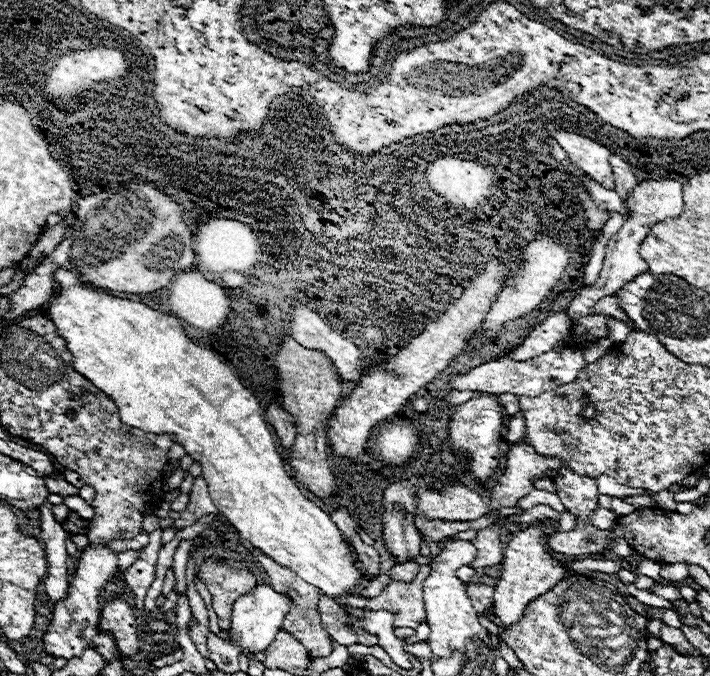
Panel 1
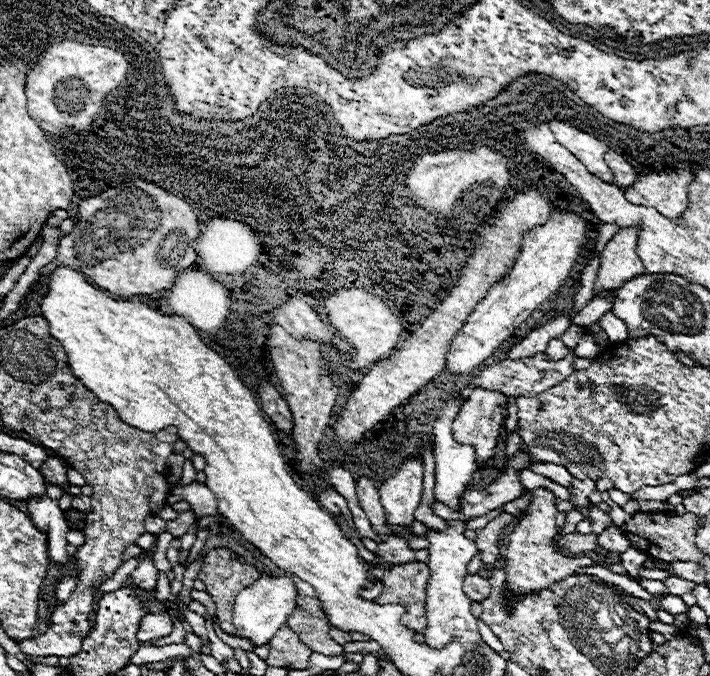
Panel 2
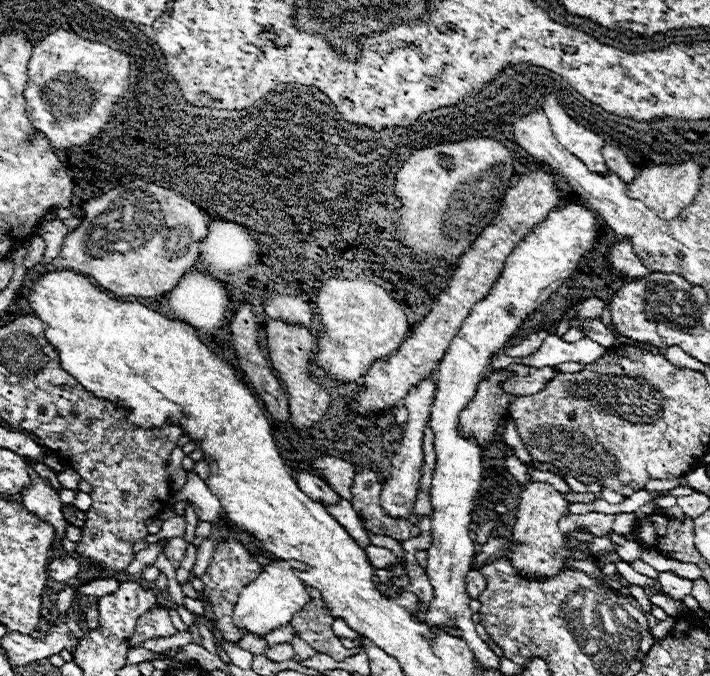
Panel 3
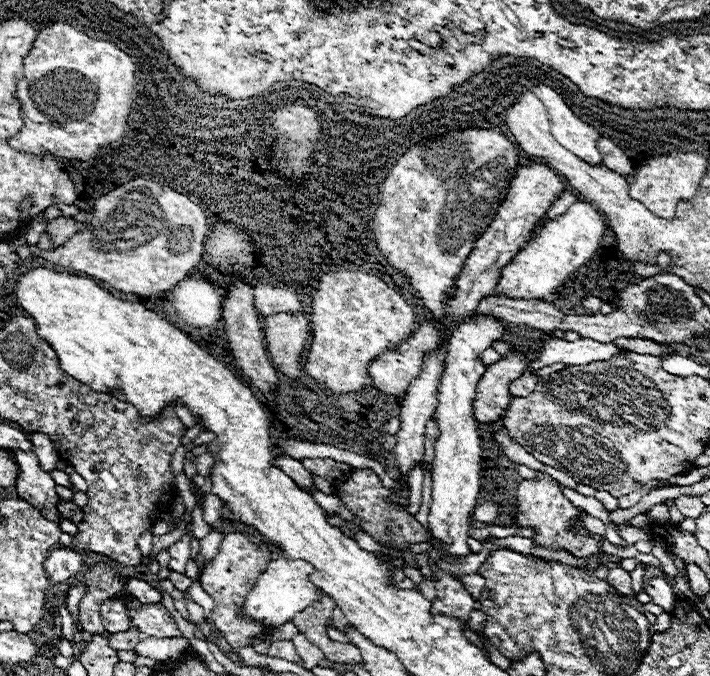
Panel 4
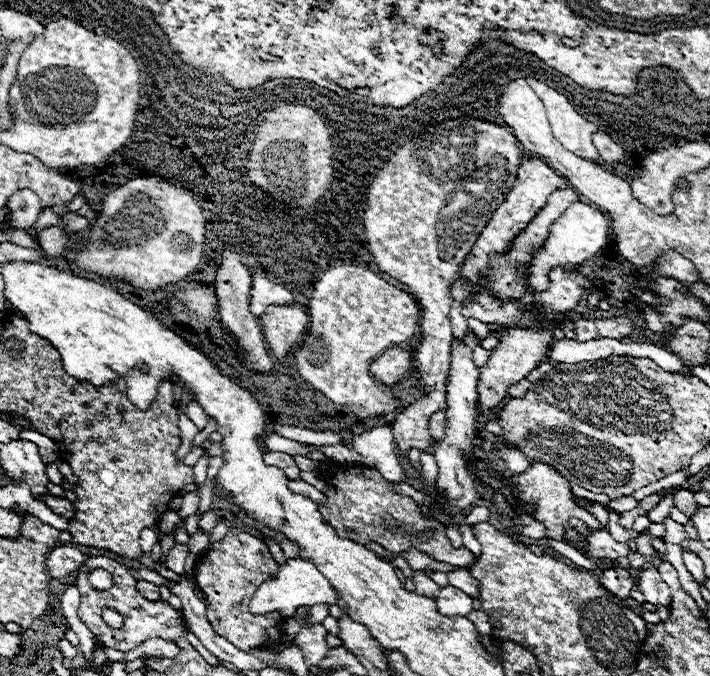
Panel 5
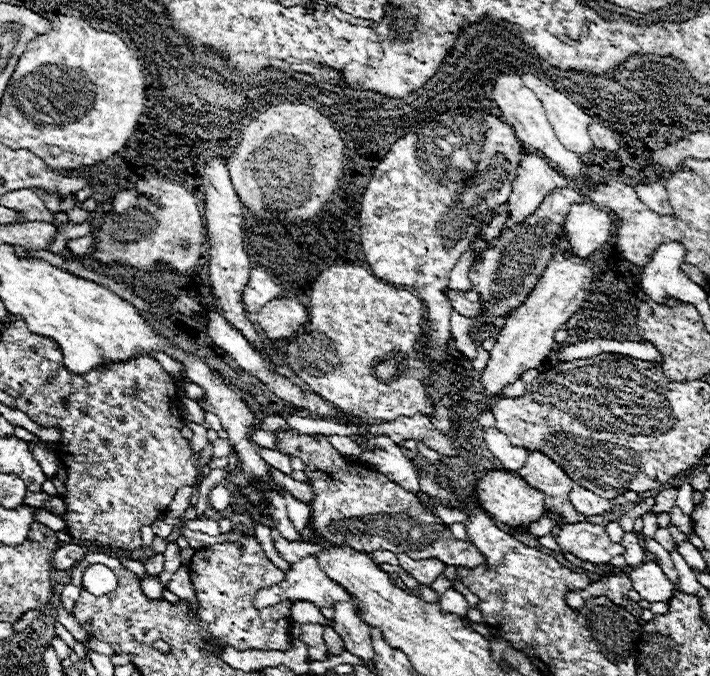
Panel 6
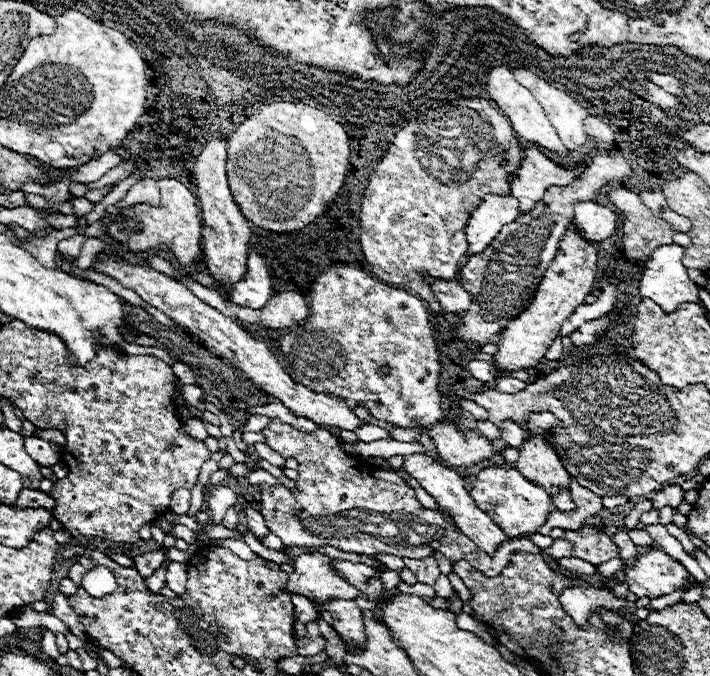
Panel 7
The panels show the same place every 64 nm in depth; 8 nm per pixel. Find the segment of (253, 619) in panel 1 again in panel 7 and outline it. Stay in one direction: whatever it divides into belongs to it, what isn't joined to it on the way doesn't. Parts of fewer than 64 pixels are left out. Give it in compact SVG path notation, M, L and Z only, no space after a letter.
M308 552L296 558L294 572L288 580L288 592L296 592L306 598L316 598L320 602L324 602L328 596L350 600L360 596L360 590L346 582L332 568L332 560L320 552Z

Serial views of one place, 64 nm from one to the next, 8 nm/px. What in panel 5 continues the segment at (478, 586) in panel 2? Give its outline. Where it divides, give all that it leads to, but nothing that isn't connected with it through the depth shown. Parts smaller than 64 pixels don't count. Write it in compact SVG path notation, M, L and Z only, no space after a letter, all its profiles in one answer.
M452 570L452 572L448 572L448 582L452 586L462 588L472 598L478 598L478 582L466 570Z

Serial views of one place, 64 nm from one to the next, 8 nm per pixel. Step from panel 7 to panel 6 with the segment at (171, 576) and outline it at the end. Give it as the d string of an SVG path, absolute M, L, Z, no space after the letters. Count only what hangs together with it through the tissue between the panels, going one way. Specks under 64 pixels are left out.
M180 566L180 568L172 574L172 578L170 578L170 582L168 582L168 590L170 590L172 594L176 594L180 600L196 606L196 598L194 598L194 592L192 592L192 582L190 582L190 572L188 572L186 566Z

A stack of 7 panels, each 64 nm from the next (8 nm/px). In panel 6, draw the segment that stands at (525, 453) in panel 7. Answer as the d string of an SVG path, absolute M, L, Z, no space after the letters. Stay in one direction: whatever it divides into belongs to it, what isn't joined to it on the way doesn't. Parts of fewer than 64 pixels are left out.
M538 450L528 452L528 458L526 458L524 466L518 470L518 474L522 474L522 478L526 478L526 482L530 482L530 486L538 486L538 490L542 490L546 494L548 512L562 514L564 522L586 520L584 516L580 516L574 510L574 506L568 500L572 480L550 456L542 454Z

